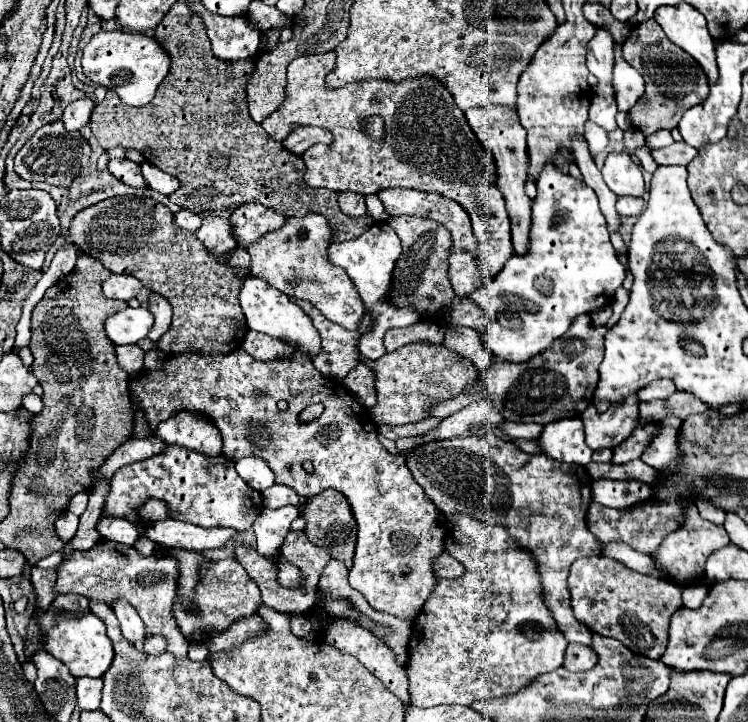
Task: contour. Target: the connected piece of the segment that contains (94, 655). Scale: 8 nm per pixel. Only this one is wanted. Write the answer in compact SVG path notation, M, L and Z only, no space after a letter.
M82 614L82 616L72 618L72 620L58 622L58 626L54 626L44 636L44 648L52 656L56 656L58 660L62 660L70 668L70 672L72 672L74 678L80 678L80 676L102 678L106 674L108 666L112 664L112 658L114 658L112 642L106 636L106 626L94 614Z

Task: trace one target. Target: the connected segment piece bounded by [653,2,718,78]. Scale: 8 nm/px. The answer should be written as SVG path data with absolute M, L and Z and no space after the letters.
M686 2L660 6L653 18L676 46L688 52L702 66L708 78L718 78L714 40L706 28L706 20L694 6L688 6Z

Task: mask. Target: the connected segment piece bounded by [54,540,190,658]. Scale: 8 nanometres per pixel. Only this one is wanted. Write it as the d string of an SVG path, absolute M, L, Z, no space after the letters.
M100 540L90 550L72 550L72 554L68 554L68 558L60 562L54 594L60 596L72 592L106 604L114 602L116 598L124 598L138 610L148 634L160 634L166 638L166 652L174 654L174 658L186 658L190 642L176 626L176 618L172 614L172 598L176 596L176 576L178 566L174 558L168 558L164 554L142 556L132 546L112 540Z

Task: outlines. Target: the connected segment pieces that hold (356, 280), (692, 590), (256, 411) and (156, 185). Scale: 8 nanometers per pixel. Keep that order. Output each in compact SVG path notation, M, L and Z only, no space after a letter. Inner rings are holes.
M376 222L360 238L354 238L348 242L334 242L328 248L330 262L348 272L348 276L350 276L352 284L356 286L356 290L364 302L364 308L370 316L372 328L358 342L358 350L360 350L362 358L366 358L366 360L382 358L382 354L384 354L382 338L384 338L386 330L412 326L422 320L422 314L416 312L416 306L396 306L388 298L388 292L392 286L392 270L394 270L400 254L402 254L400 238L396 238L396 232L386 222Z
M688 586L688 594L682 594L684 606L686 606L686 608L692 608L692 610L698 608L698 606L702 604L706 592L708 592L706 586Z
M242 348L232 354L218 356L198 352L174 354L164 362L164 370L142 370L138 374L138 380L130 382L130 396L144 408L144 414L154 432L158 422L170 418L180 410L206 414L222 432L222 452L226 458L264 458L276 476L276 484L290 486L292 490L296 490L296 494L302 494L306 498L316 496L328 488L338 490L352 506L352 514L358 524L354 566L348 574L350 586L356 588L372 608L394 614L398 618L408 620L422 608L436 582L430 560L444 550L444 516L426 498L424 490L414 482L412 474L406 472L404 456L390 454L378 442L378 428L368 418L364 406L360 406L360 402L356 402L356 398L352 398L352 394L348 394L348 390L340 382L324 378L324 374L320 374L304 354L296 352L290 360L272 362L258 362L250 358ZM280 400L288 404L286 410L278 410ZM312 402L324 404L322 416L310 424L298 424L298 412L302 412Z
M148 162L142 164L142 176L144 176L148 188L152 188L152 190L164 194L164 196L174 194L174 190L180 188L180 182L176 178L172 178L170 174L162 172L160 168L156 168L156 166L148 164Z

